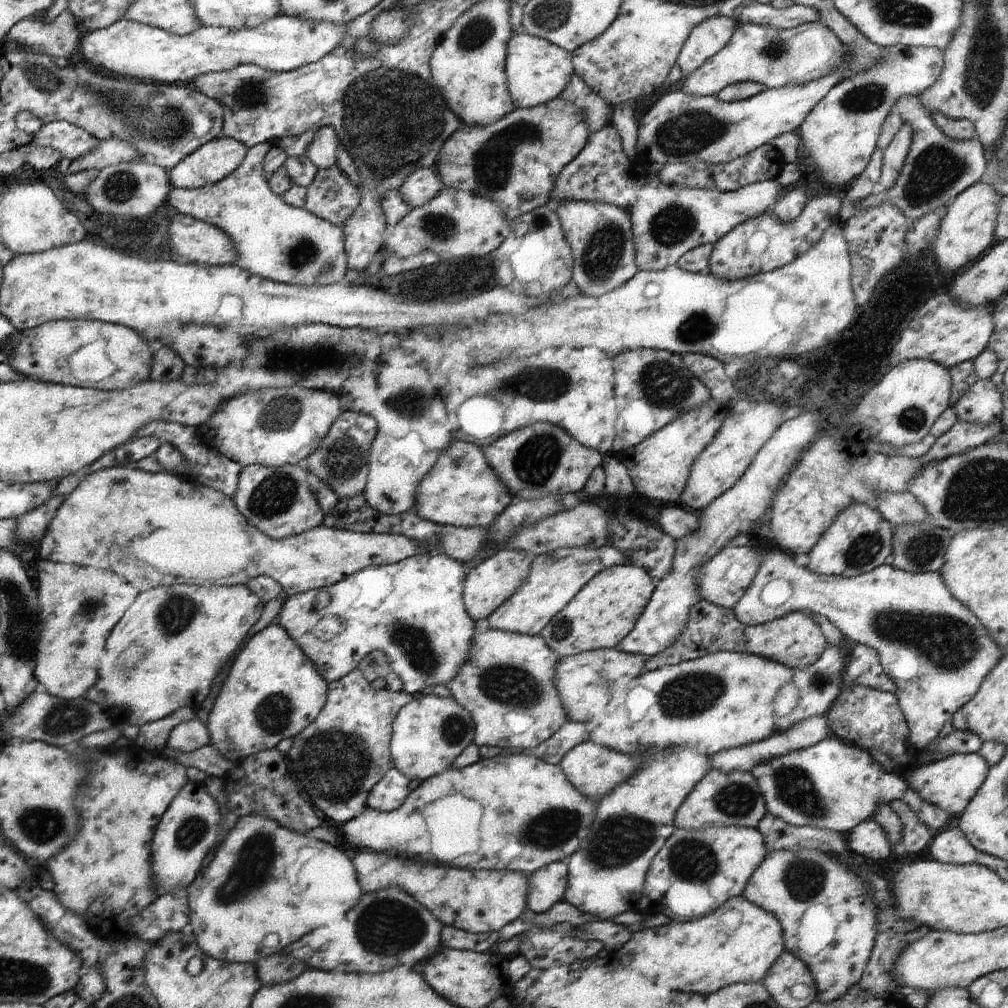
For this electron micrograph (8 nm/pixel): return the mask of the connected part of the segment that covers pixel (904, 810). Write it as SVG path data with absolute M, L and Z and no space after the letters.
M893 800L889 805L902 822L901 843L904 844L906 852L918 854L926 850L938 832L928 828L904 801Z

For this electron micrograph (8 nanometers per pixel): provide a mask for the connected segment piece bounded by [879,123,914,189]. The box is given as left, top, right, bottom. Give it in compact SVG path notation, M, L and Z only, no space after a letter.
M903 123L902 128L898 130L898 134L896 134L892 142L883 150L883 164L879 182L884 188L892 188L896 179L899 177L904 160L906 160L906 156L910 152L913 134L914 132L910 130L910 126Z

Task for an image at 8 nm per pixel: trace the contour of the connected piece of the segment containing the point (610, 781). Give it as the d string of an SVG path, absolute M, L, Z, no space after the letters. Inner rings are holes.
M586 741L578 744L572 750L568 750L559 765L568 782L576 790L579 790L582 796L591 798L598 803L606 794L610 794L618 784L626 782L630 776L634 775L642 764L644 764L644 753L625 754L614 752L606 746L594 744L594 741Z

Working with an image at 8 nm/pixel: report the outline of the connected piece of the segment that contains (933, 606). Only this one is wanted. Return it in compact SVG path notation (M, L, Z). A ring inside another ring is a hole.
M775 549L762 556L758 574L754 576L742 600L733 608L736 618L742 624L753 627L796 611L818 614L832 622L849 642L864 644L876 650L884 672L890 678L912 682L912 684L896 684L898 692L895 692L895 695L909 728L910 742L918 750L927 748L930 743L938 739L944 724L959 708L974 698L988 672L1006 653L990 638L982 622L960 600L952 596L939 571L914 574L894 568L892 565L880 565L855 577L819 575L808 567L796 564L793 557L787 551ZM779 578L784 578L788 580L788 584L791 584L791 595L786 604L770 608L760 600L760 592L770 580Z

